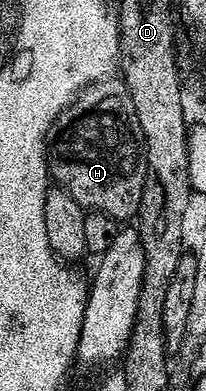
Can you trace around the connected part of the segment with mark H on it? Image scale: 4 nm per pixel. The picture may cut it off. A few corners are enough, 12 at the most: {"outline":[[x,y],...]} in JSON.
{"outline":[[124,80],[54,119],[47,168],[82,209],[138,216],[145,140]]}

